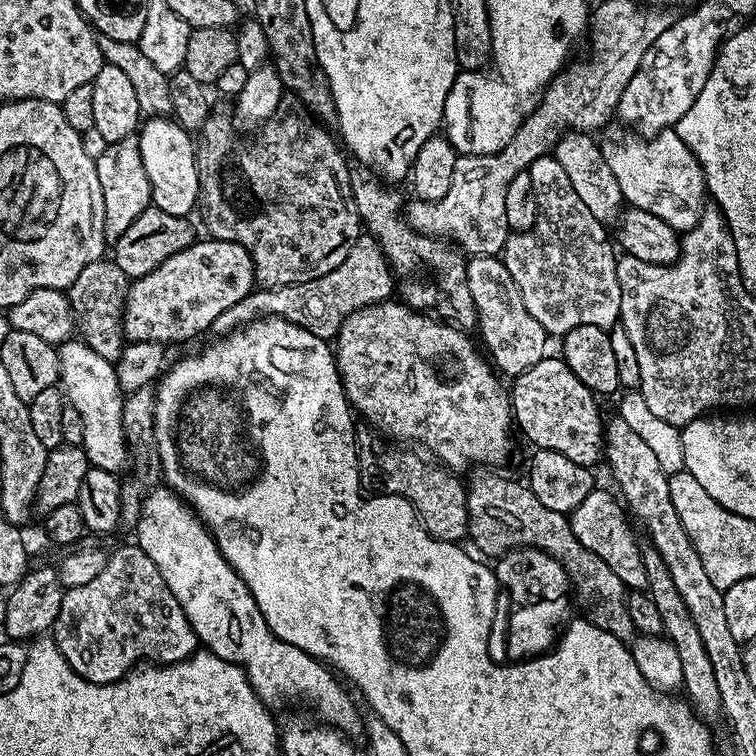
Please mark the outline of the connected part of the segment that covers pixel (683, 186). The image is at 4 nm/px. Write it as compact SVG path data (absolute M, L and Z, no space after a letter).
M674 130L658 132L647 138L636 136L628 136L617 144L603 145L604 157L610 170L614 170L614 178L618 178L618 186L625 201L638 210L650 210L650 214L662 218L662 222L669 224L678 234L689 232L699 222L700 214L706 207L704 172L700 169L696 155L686 146L686 142L682 142L682 138L678 138Z

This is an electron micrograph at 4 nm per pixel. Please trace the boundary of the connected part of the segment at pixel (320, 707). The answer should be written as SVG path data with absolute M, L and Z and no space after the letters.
M156 486L143 497L143 516L134 527L134 533L135 543L148 555L150 562L158 566L158 574L162 574L162 578L166 578L166 586L170 586L170 594L178 598L178 606L182 606L190 626L196 632L197 641L218 658L237 664L246 674L257 700L272 710L277 710L276 708L282 707L283 704L309 704L316 711L317 721L338 728L352 738L356 738L359 732L361 735L360 712L356 709L355 702L332 678L333 673L315 656L303 652L300 648L288 647L285 640L278 639L268 629L266 618L262 610L258 610L258 602L254 602L246 582L242 582L230 562L226 562L226 558L218 550L216 539L208 533L206 525L171 488Z

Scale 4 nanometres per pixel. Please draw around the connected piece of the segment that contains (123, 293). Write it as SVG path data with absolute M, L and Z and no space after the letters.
M101 258L90 262L82 274L66 290L76 319L79 339L99 354L101 358L115 362L122 354L126 343L124 334L124 303L128 297L130 277L118 267L115 259Z

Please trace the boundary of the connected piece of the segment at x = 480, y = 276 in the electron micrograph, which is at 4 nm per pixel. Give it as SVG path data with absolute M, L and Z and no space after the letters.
M500 256L471 257L466 278L470 282L470 294L476 307L478 333L484 339L486 352L488 347L487 355L491 363L508 378L521 376L530 370L530 366L538 366L538 362L549 355L550 336L534 318L534 314L526 310L526 302L522 302L522 294L518 286L514 286L514 278L510 278L510 270L506 270L503 259Z

